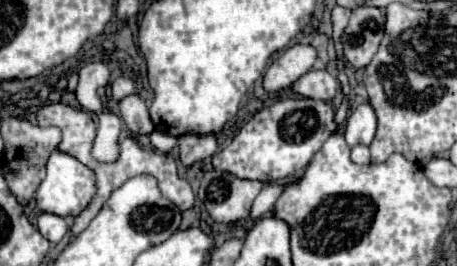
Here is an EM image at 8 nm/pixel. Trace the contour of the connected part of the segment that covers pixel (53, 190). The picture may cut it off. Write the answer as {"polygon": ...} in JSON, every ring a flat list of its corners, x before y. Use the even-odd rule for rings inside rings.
{"polygon":[[55,150,47,160,47,176,37,188,37,206,43,212,61,214,61,216,77,216,93,196,93,172,77,162,73,156]]}

